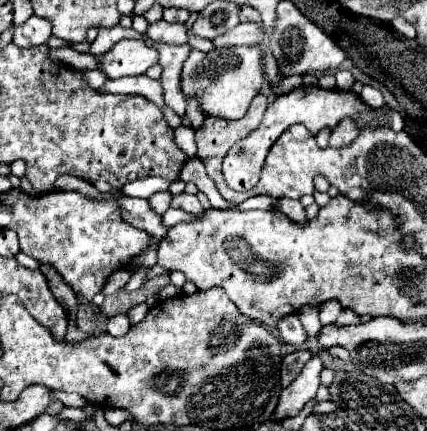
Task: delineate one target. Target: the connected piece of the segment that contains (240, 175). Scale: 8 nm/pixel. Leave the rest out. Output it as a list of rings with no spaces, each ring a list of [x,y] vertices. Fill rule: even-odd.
[[[299,86],[293,92],[275,98],[267,106],[261,126],[255,132],[251,132],[245,140],[239,140],[235,146],[231,146],[231,150],[223,158],[223,178],[225,178],[227,186],[231,190],[237,190],[237,192],[251,190],[259,180],[259,174],[261,174],[261,168],[263,168],[265,158],[269,154],[269,148],[275,144],[275,140],[289,126],[303,124],[303,126],[307,126],[307,130],[313,136],[317,136],[317,132],[321,132],[323,128],[333,130],[345,118],[354,120],[358,128],[389,126],[389,110],[387,108],[371,108],[363,102],[360,96],[349,92],[349,90],[339,90],[339,88],[325,90],[325,88],[319,88],[319,86]]]

